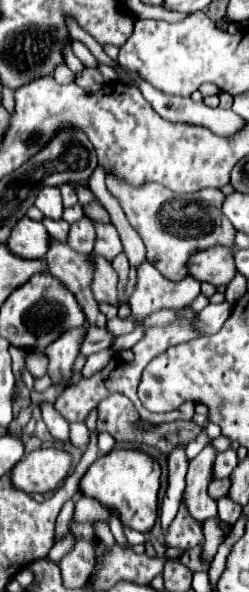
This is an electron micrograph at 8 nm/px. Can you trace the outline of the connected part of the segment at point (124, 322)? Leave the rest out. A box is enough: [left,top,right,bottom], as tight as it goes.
[107,317,135,335]

